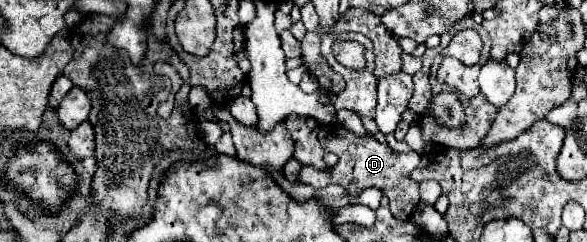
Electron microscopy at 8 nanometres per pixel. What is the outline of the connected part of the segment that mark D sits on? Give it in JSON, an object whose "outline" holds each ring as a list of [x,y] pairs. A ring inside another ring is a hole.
{"outline":[[[322,126],[318,132],[318,140],[324,150],[334,152],[338,156],[338,162],[328,173],[312,166],[303,166],[298,176],[300,182],[308,184],[316,190],[331,184],[340,185],[347,192],[362,192],[366,188],[377,187],[386,192],[386,196],[390,200],[392,216],[396,216],[396,220],[410,220],[412,212],[420,204],[418,182],[414,182],[410,178],[410,172],[420,162],[420,154],[416,154],[416,152],[398,154],[398,152],[392,152],[386,144],[380,144],[370,134],[356,136],[354,132],[344,132],[344,130],[332,128],[332,126]],[[342,146],[356,146],[356,148],[342,148]]]}

